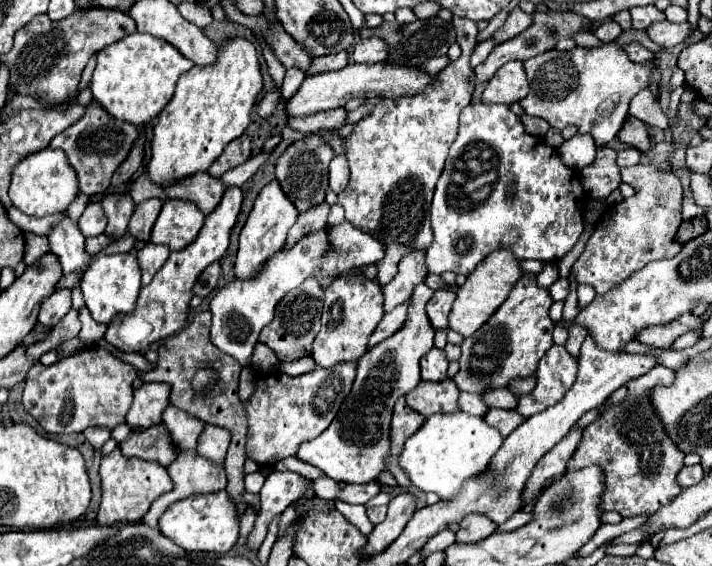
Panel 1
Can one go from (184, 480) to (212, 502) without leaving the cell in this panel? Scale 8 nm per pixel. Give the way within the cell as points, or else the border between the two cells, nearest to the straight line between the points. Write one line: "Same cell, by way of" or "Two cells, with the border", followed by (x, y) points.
Two cells, with the border (159, 528), (159, 519), (169, 505), (192, 494), (216, 493), (217, 491), (226, 490)

